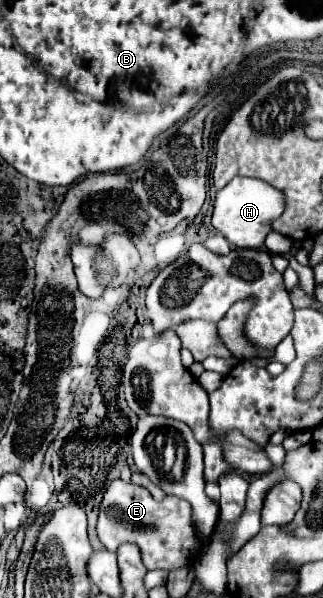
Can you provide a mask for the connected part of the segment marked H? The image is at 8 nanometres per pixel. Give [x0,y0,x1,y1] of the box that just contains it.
[211,176,283,248]

